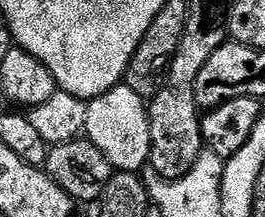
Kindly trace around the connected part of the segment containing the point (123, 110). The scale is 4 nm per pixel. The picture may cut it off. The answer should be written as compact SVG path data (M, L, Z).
M119 85L113 87L108 93L89 100L86 103L86 109L87 123L84 132L85 138L90 139L92 145L96 145L96 149L100 149L100 153L104 153L104 157L108 157L108 161L115 172L141 172L150 161L150 112L147 100L142 99L136 93L132 93L130 87Z

